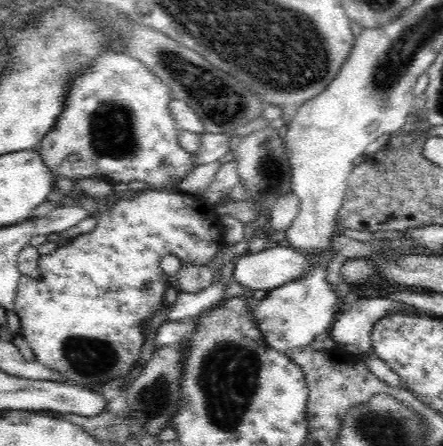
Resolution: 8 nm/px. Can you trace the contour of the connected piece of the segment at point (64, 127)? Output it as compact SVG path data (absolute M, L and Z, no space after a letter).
M101 50L87 69L73 74L69 90L55 128L36 148L55 178L95 178L112 185L139 180L162 190L195 168L193 154L179 145L179 128L169 109L171 89L140 60Z

